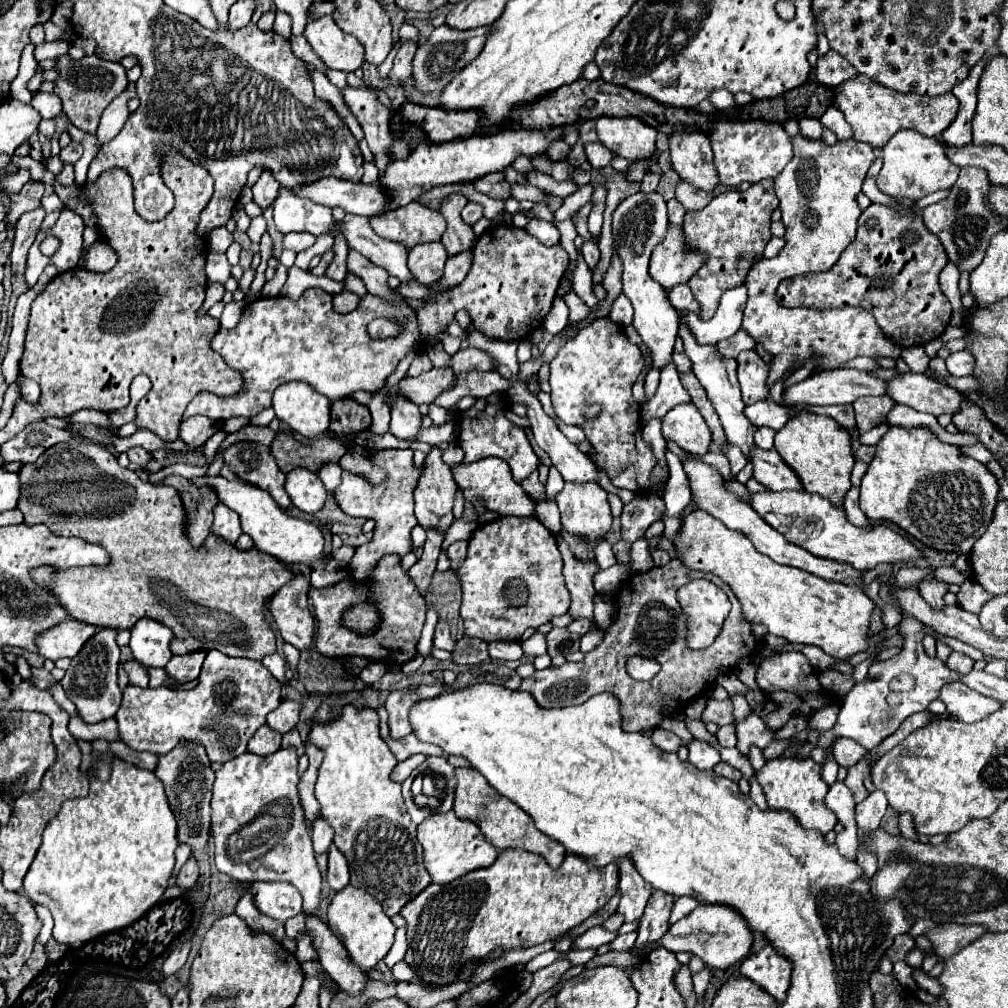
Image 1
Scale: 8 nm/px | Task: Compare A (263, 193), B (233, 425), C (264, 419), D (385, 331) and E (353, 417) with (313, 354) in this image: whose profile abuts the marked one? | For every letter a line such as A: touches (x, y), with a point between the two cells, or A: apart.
A: apart
B: touches (233, 417)
C: touches (260, 411)
D: touches (385, 337)
E: touches (340, 398)

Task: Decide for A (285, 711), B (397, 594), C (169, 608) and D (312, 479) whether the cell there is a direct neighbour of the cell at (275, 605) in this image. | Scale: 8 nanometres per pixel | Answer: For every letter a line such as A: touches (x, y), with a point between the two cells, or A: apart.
A: apart
B: touches (315, 622)
C: touches (281, 587)
D: apart

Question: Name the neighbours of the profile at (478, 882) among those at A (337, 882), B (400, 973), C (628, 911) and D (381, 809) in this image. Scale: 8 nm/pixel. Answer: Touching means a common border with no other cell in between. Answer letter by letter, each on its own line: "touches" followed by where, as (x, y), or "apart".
A: apart
B: touches (411, 967)
C: touches (618, 874)
D: touches (415, 896)

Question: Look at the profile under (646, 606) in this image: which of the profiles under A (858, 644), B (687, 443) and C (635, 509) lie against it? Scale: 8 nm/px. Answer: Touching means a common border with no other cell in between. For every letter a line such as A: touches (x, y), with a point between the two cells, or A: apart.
A: touches (742, 609)
B: apart
C: apart

